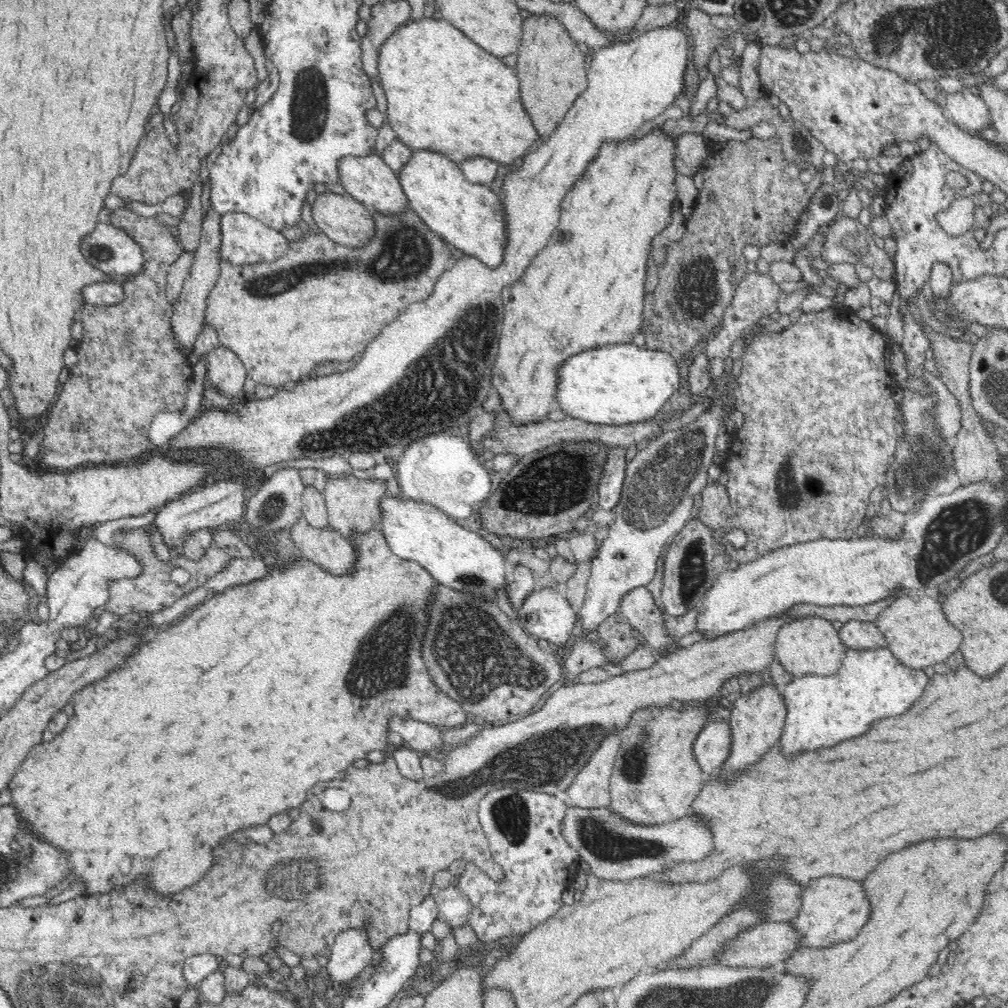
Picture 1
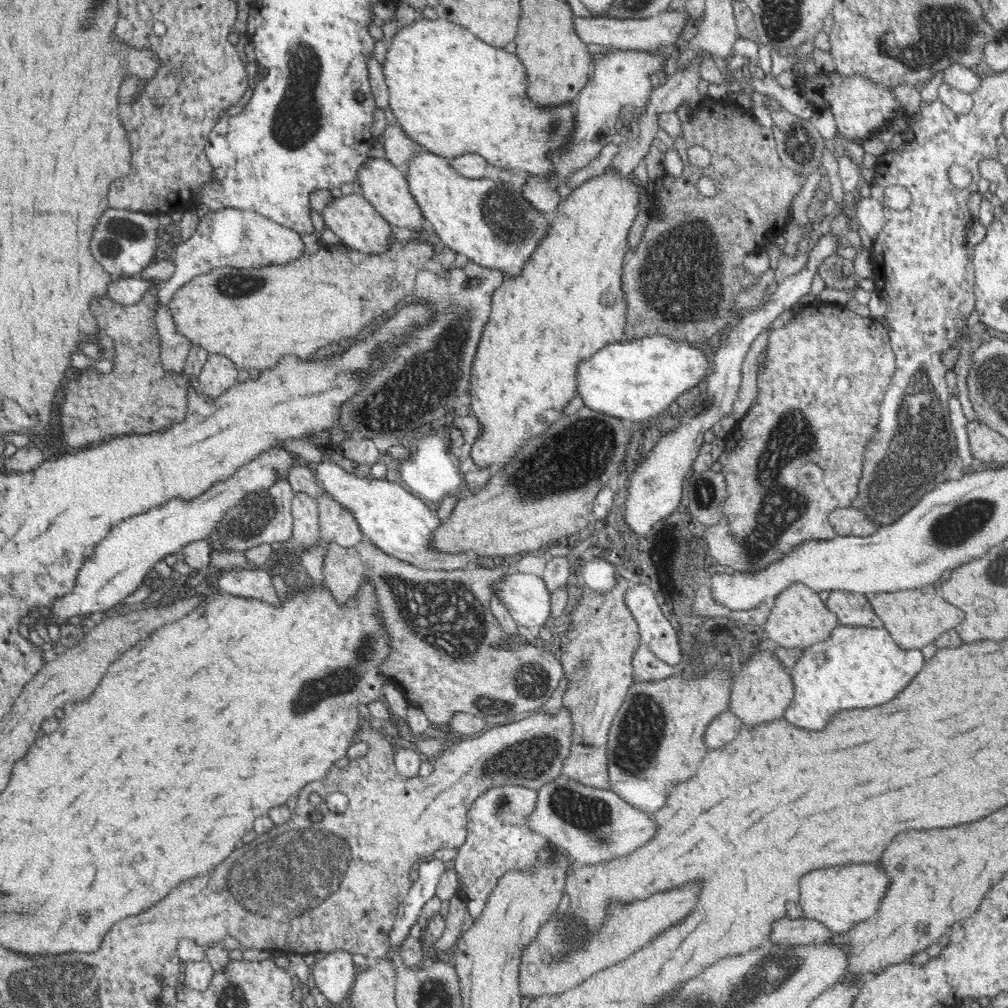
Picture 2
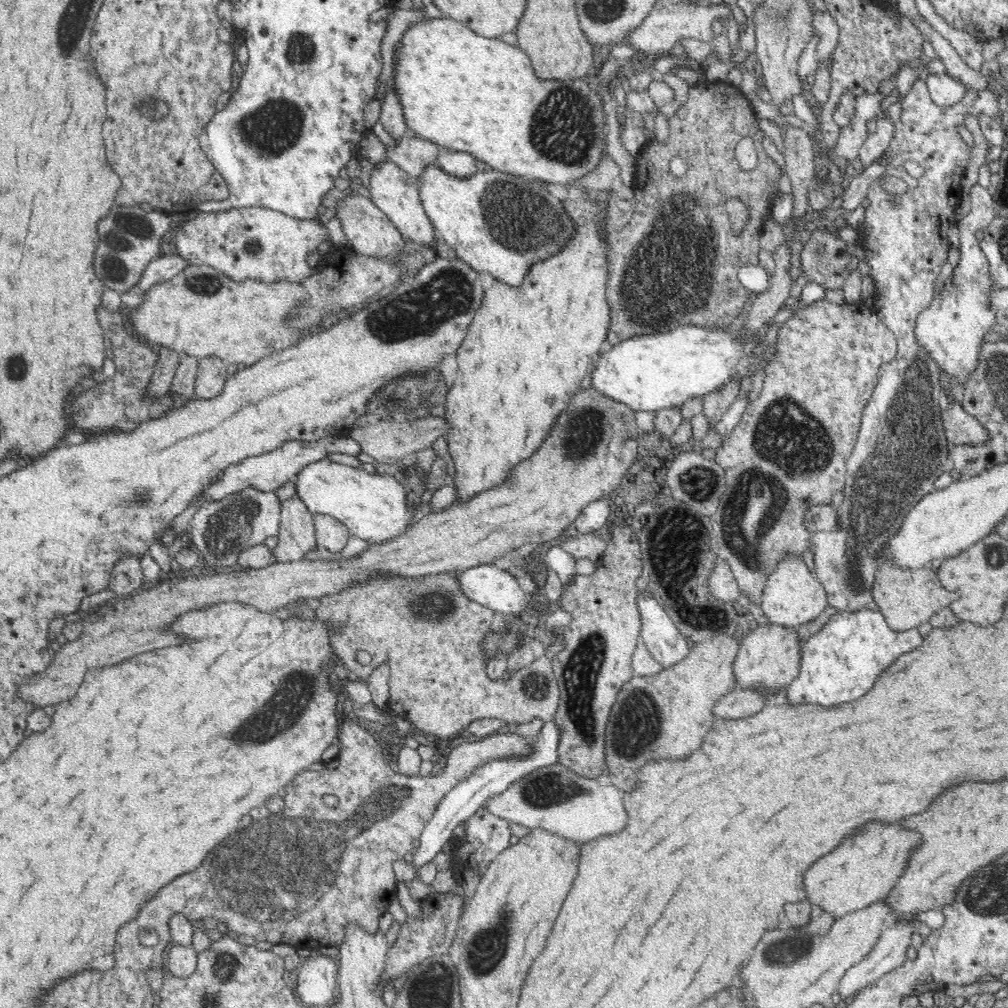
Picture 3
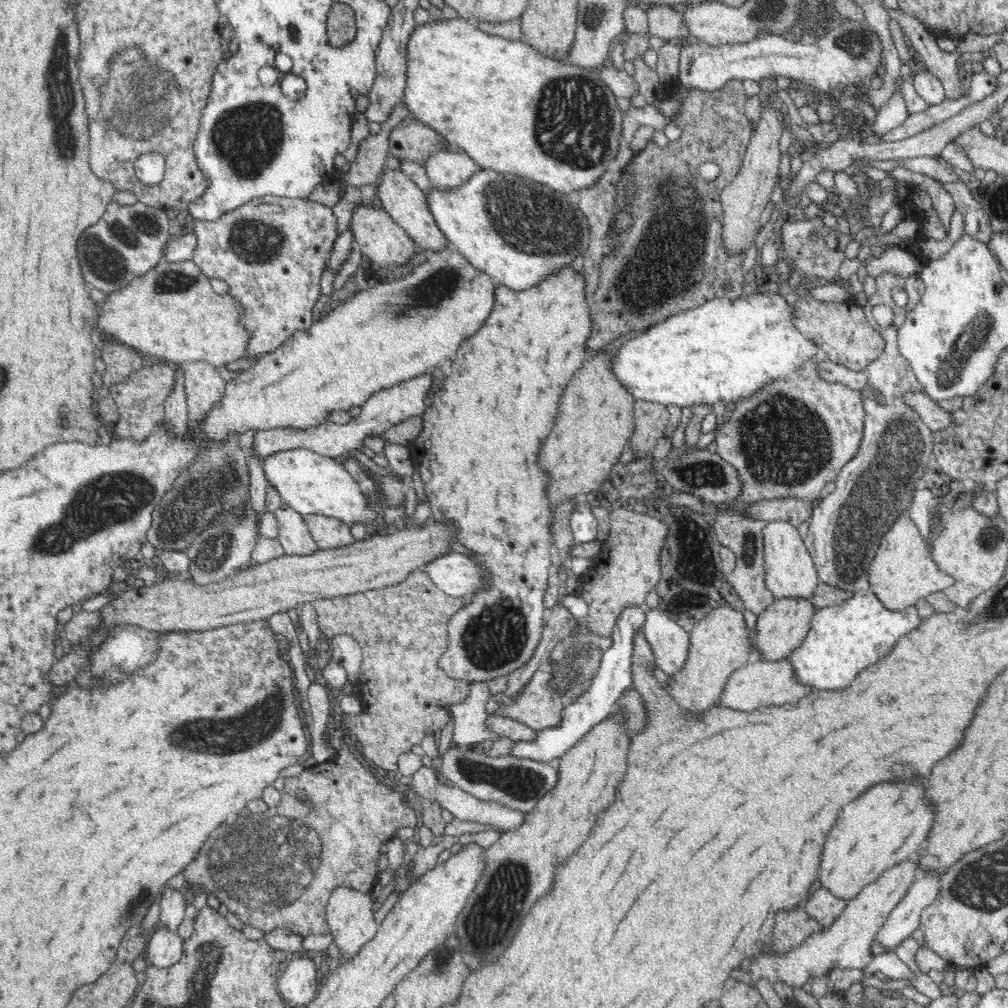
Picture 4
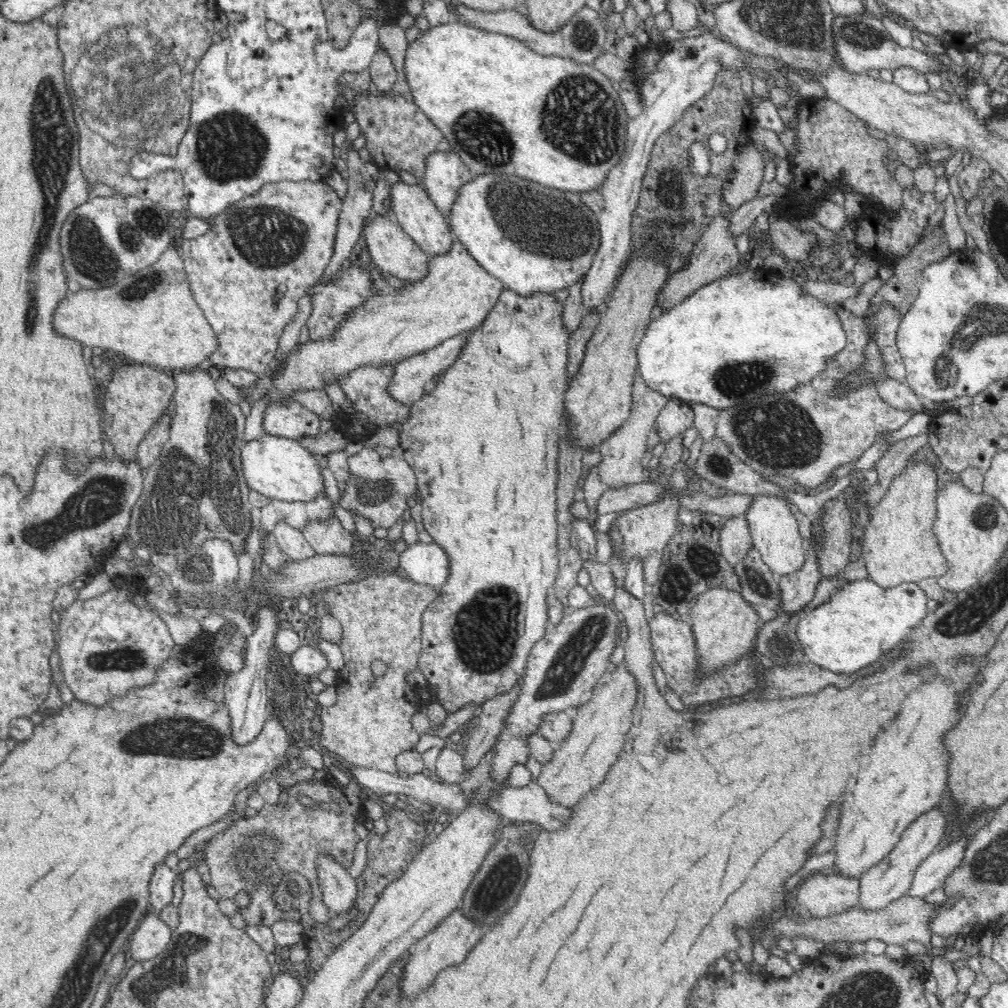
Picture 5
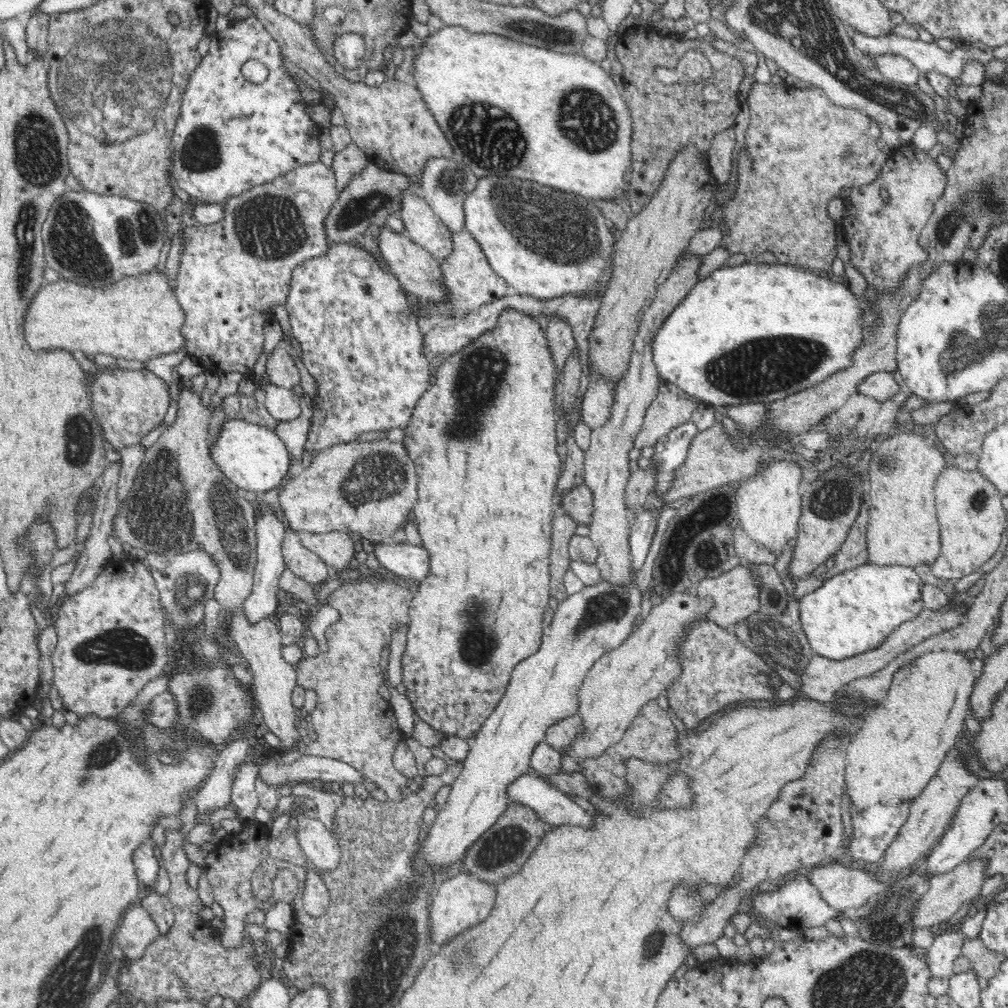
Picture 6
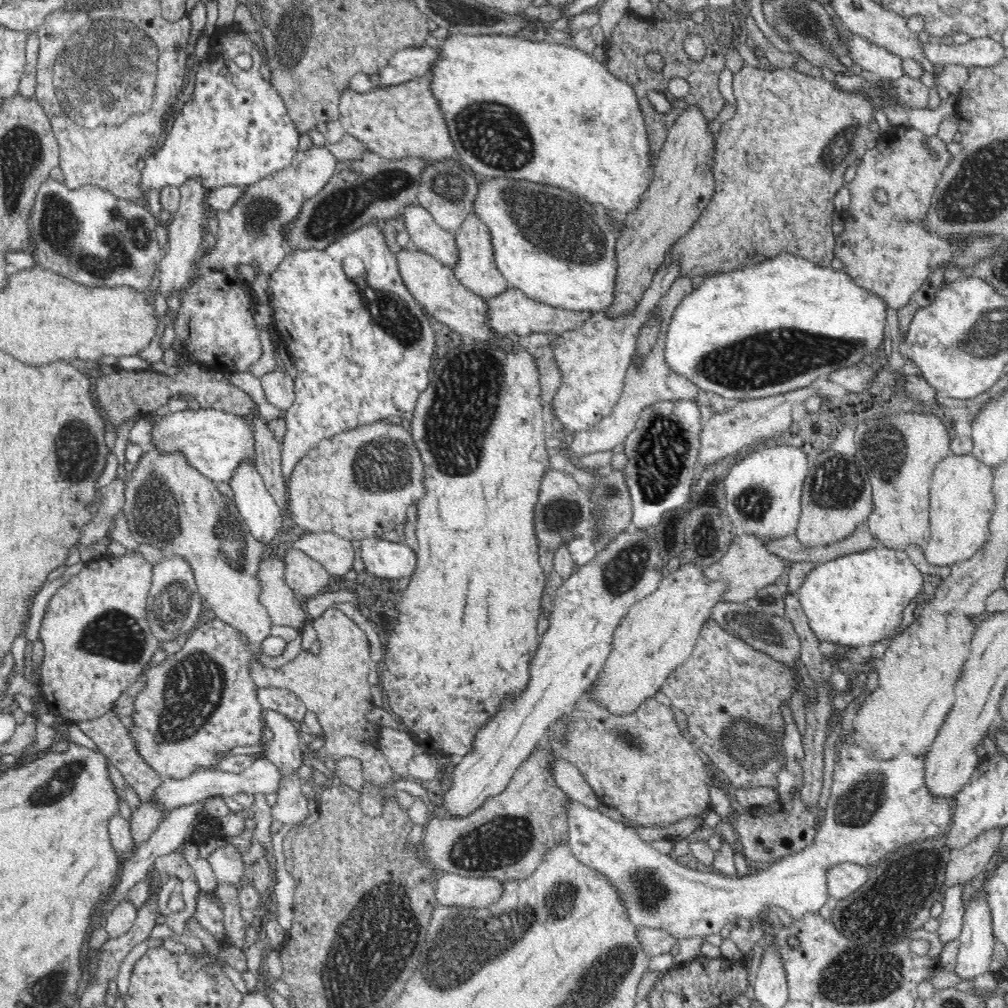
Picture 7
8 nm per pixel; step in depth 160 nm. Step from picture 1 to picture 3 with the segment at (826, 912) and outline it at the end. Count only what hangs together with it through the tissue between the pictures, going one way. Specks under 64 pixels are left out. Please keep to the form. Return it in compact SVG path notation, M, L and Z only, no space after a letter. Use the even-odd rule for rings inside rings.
M880 822L870 824L860 836L848 838L832 854L826 854L814 862L804 874L806 897L811 902L831 914L835 920L848 912L868 908L872 902L887 898L892 888L904 874L908 854L920 844L916 832L904 830L902 826L882 826Z

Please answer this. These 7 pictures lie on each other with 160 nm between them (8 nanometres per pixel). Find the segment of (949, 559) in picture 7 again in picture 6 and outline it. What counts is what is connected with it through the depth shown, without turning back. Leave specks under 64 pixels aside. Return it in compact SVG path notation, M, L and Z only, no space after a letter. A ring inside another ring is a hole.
M956 465L945 468L934 488L941 548L932 572L940 579L957 580L980 570L998 552L1006 524L1003 496L978 470L964 472Z

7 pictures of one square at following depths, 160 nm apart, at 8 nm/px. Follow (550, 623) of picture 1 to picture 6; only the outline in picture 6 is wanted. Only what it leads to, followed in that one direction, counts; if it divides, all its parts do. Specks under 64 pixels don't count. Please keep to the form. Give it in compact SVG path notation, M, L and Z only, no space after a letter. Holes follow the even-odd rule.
M385 541L374 548L380 566L391 574L422 582L430 570L430 555L422 545Z

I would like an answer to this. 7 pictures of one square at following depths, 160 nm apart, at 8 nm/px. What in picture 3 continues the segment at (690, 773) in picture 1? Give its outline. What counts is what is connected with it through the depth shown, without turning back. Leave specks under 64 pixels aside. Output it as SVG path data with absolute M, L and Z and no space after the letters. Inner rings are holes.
M736 630L702 634L688 656L674 666L649 677L633 676L620 688L605 730L609 782L630 792L636 788L636 772L652 758L682 760L702 744L712 728L716 702L735 688L733 664L740 638L741 631Z

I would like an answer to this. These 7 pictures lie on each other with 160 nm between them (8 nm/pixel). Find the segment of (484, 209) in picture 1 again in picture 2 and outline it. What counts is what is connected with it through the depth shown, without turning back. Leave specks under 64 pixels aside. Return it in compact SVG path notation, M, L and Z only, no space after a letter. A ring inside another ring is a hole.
M418 150L409 160L406 178L423 217L432 224L440 240L482 269L499 271L504 276L518 276L547 233L550 224L548 215L533 208L522 196L514 198L511 211L492 208L488 212L484 202L488 202L494 194L498 196L498 192L494 192L496 184L486 177L466 178L458 174L446 157Z

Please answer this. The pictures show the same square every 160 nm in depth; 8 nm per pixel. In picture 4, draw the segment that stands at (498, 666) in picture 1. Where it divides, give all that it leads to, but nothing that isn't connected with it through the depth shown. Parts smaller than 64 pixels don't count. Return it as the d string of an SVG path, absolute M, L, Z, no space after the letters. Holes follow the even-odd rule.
M424 570L413 571L406 580L378 590L366 590L356 594L319 599L313 603L317 613L317 624L323 641L332 640L338 634L353 636L362 649L360 664L360 685L356 687L363 713L341 714L342 726L354 734L358 746L362 746L365 760L372 762L380 774L397 773L397 762L401 754L410 751L414 744L420 744L427 733L437 735L441 728L453 721L450 706L464 702L470 695L470 682L448 677L438 665L438 658L448 652L448 620L466 604L462 597L451 597L428 577ZM540 668L508 705L499 705L496 715L508 716L535 731L558 726L566 705L564 698L548 685L550 670Z

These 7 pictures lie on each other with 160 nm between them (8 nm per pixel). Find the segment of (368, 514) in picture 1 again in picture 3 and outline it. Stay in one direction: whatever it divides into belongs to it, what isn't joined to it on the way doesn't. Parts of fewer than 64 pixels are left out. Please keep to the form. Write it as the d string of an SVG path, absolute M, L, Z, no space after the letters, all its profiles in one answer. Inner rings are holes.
M313 514L313 523L318 546L330 552L340 552L351 534L344 523L325 514Z

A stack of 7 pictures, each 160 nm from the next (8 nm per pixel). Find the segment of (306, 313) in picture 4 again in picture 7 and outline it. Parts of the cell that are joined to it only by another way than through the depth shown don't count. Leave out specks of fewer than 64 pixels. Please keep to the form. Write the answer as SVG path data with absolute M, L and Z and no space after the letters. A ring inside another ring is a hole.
M314 145L307 150L299 150L294 154L292 164L278 172L268 175L266 178L255 182L244 188L240 198L232 205L230 210L215 211L218 219L218 231L216 232L216 244L212 248L206 248L204 255L198 257L197 264L192 262L186 279L186 288L180 300L180 309L175 318L176 337L183 347L184 353L195 359L196 362L206 366L218 373L237 374L248 373L250 366L260 360L262 356L262 346L260 342L260 332L256 327L254 312L256 306L252 297L248 294L246 281L238 276L236 266L244 264L250 266L252 262L257 262L266 275L272 274L276 267L287 257L286 237L284 228L288 222L294 222L300 214L300 208L304 200L314 198L334 174L337 160L327 149L326 145Z

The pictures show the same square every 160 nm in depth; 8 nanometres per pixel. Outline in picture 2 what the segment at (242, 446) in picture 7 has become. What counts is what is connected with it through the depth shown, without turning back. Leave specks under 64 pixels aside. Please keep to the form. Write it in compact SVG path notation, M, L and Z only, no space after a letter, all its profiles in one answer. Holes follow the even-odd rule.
M330 462L311 465L321 490L332 495L342 507L350 509L358 521L364 540L374 543L380 551L428 570L458 570L473 566L473 557L468 553L450 554L436 551L430 542L434 540L434 530L440 526L440 518L426 504L406 491L401 485L388 480L376 480L367 476L357 478L355 474Z

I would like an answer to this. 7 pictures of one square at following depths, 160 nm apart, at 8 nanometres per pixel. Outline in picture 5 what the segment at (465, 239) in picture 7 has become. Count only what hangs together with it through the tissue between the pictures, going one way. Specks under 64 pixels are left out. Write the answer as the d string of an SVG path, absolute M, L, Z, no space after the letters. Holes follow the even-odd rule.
M455 240L450 250L443 255L430 256L428 272L417 281L407 283L402 290L395 290L392 294L373 294L367 298L363 305L356 307L345 316L344 322L336 328L334 336L328 340L318 342L306 342L292 348L292 352L286 356L280 368L268 370L264 378L259 378L250 388L239 388L240 397L254 405L266 395L270 403L288 403L293 399L292 394L303 389L323 391L327 384L341 386L340 378L350 375L361 367L382 367L391 363L402 363L404 360L426 353L445 341L462 335L472 333L484 323L488 313L496 306L504 286L491 274L484 270L472 255L464 248L464 245Z

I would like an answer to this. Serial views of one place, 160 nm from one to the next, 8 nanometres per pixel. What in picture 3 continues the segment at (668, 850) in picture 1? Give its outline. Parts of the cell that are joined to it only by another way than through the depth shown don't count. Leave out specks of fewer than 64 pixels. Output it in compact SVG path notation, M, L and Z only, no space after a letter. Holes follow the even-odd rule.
M558 762L512 782L504 792L488 798L481 809L531 830L544 829L582 847L604 834L620 832L626 826L628 814L624 810L622 794L623 791L608 780L582 777Z

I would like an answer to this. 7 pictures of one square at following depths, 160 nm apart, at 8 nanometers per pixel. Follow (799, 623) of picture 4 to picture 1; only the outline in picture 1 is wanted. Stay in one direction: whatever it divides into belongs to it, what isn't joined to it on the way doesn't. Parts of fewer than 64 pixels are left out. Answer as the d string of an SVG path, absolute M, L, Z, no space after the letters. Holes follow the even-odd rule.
M763 681L759 689L743 694L734 704L731 712L726 716L731 728L731 751L728 760L724 762L720 776L726 780L732 772L742 772L746 766L756 764L770 748L780 740L784 728L787 709L783 701L782 689L771 682Z

